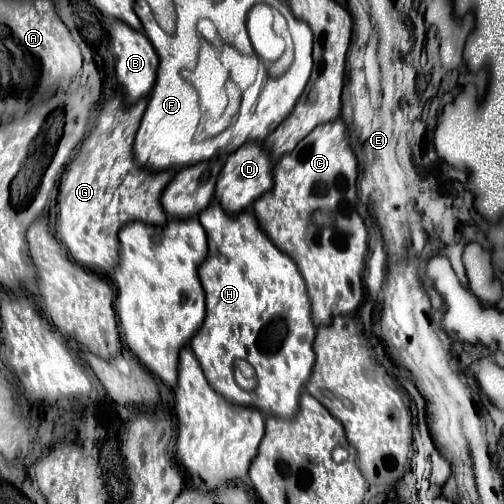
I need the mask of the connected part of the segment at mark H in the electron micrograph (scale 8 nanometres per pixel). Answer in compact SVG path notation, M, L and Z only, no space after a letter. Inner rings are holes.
M211 202L201 212L199 220L209 242L209 254L203 266L199 266L199 280L207 294L207 316L201 330L191 340L191 350L197 356L209 384L229 402L253 406L269 416L293 418L299 410L301 390L305 388L315 364L315 324L311 320L311 302L305 280L295 262L269 240L251 212L243 212L243 216L227 216L217 202ZM239 358L247 360L257 370L259 384L253 392L239 388L233 378L233 362Z

